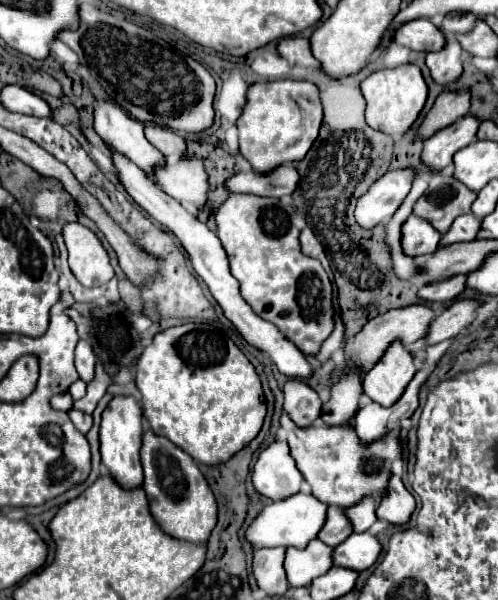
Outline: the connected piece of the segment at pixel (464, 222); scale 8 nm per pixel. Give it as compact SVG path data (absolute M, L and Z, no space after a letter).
M474 214L458 216L454 220L454 224L450 226L450 230L442 236L440 246L448 246L448 244L454 244L454 242L470 242L470 240L476 238L478 230L480 230L480 220Z

